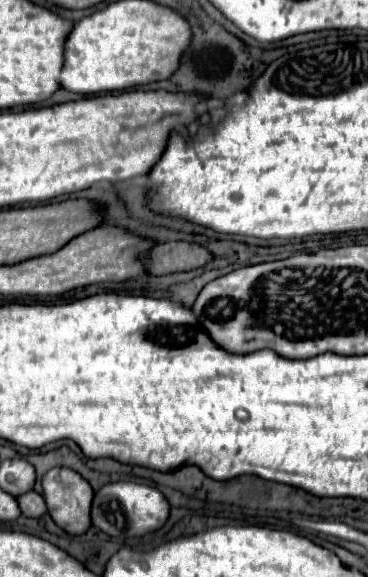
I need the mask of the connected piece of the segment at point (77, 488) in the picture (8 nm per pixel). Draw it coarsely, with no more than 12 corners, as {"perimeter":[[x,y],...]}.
{"perimeter":[[71,468],[41,478],[53,522],[69,534],[89,524],[93,488]]}

